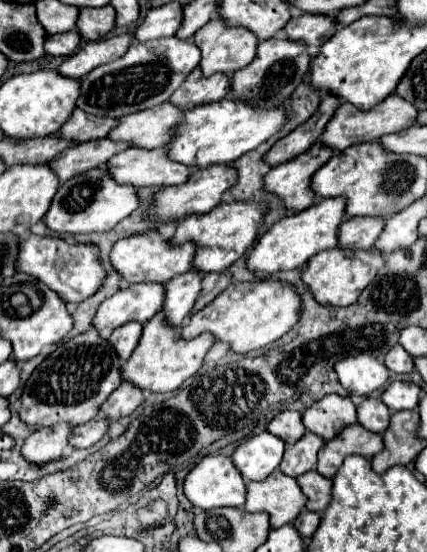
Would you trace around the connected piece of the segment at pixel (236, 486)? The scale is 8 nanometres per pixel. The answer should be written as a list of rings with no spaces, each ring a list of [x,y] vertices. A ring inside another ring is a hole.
[[[208,455],[204,457],[184,481],[184,493],[198,509],[214,509],[214,507],[244,507],[246,503],[246,485],[240,471],[234,467],[230,457],[224,455]]]

